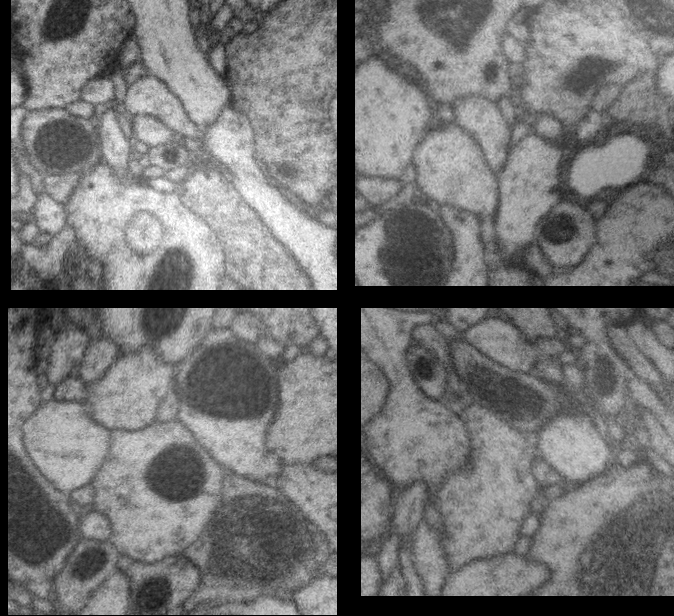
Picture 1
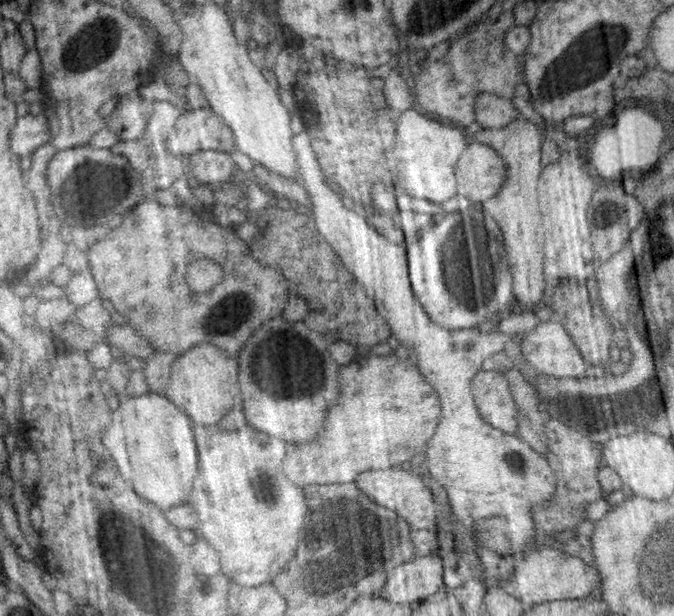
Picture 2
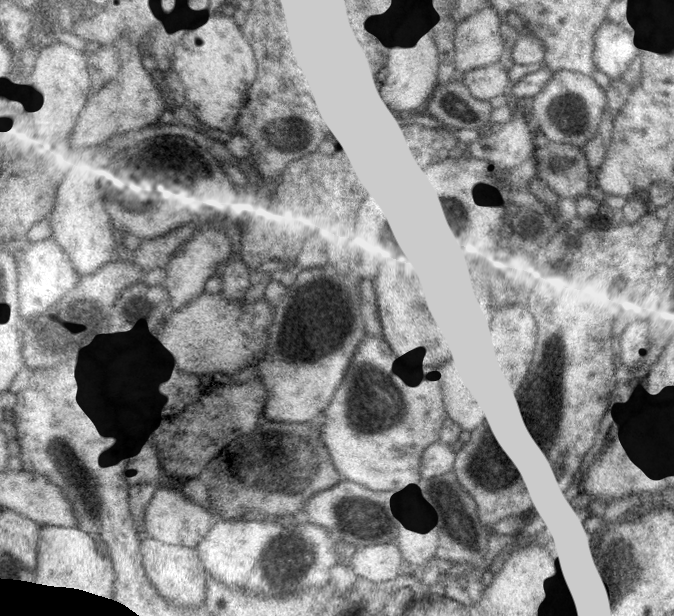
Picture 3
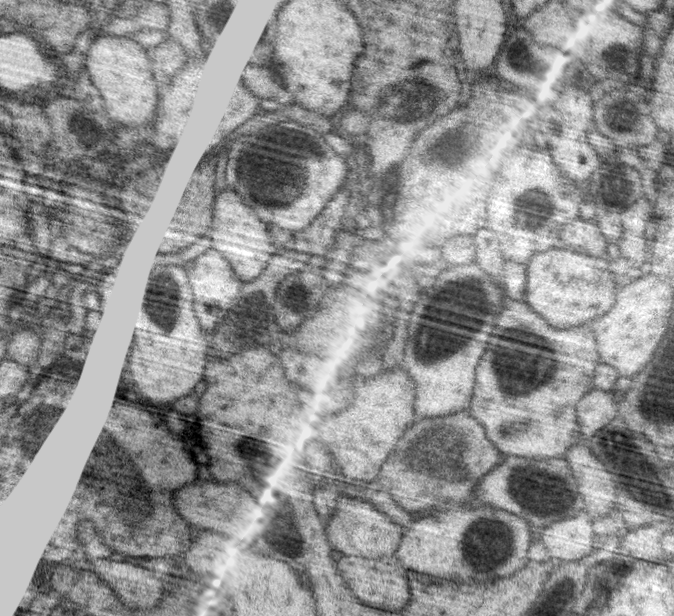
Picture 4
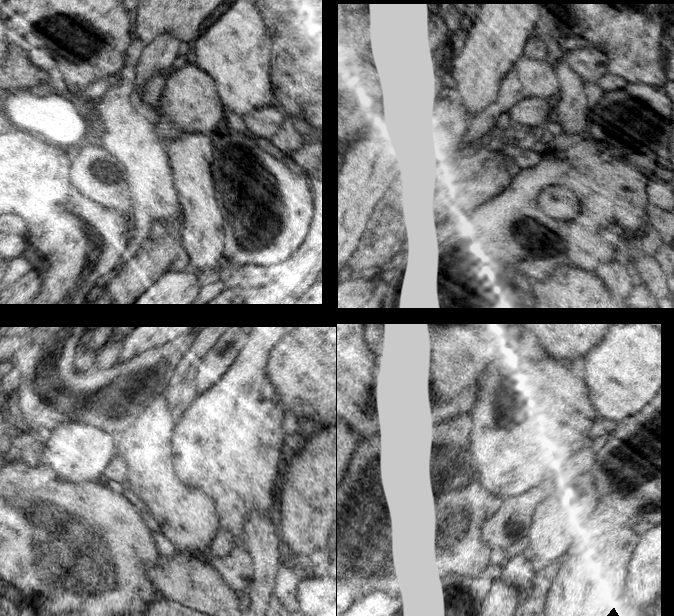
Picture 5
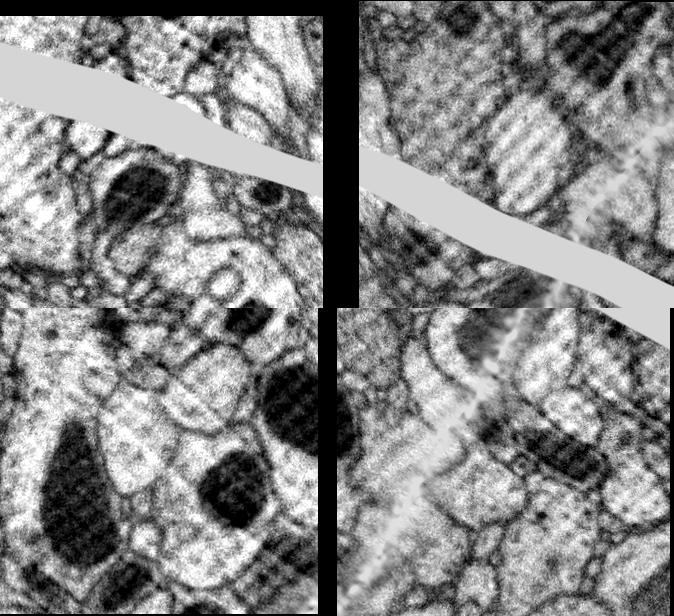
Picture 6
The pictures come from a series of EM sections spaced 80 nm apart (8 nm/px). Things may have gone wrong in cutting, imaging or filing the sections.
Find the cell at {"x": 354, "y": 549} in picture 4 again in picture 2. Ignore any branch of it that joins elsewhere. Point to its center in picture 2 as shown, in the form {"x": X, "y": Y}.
{"x": 413, "y": 581}

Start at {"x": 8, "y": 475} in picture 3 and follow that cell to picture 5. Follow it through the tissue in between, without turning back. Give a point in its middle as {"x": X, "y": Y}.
{"x": 188, "y": 582}

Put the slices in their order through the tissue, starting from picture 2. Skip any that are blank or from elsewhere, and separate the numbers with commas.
2, 5, 1, 6, 3, 4

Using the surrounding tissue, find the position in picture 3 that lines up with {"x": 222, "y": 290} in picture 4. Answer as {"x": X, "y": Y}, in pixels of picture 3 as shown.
{"x": 56, "y": 286}

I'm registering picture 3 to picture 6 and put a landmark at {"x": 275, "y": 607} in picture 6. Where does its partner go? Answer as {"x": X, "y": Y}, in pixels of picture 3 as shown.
{"x": 299, "y": 495}

